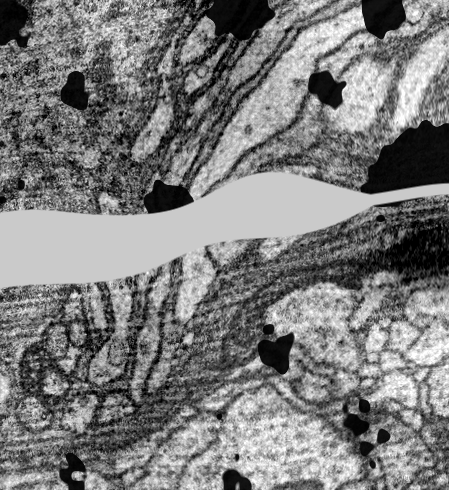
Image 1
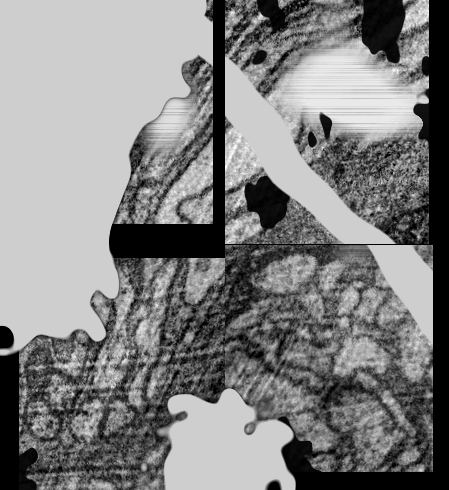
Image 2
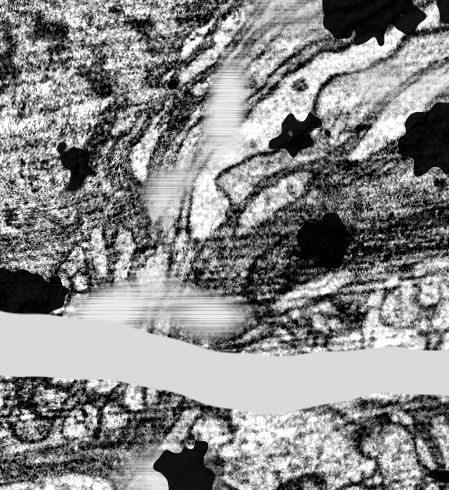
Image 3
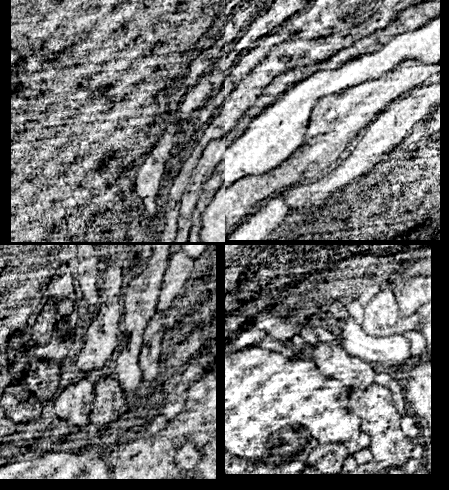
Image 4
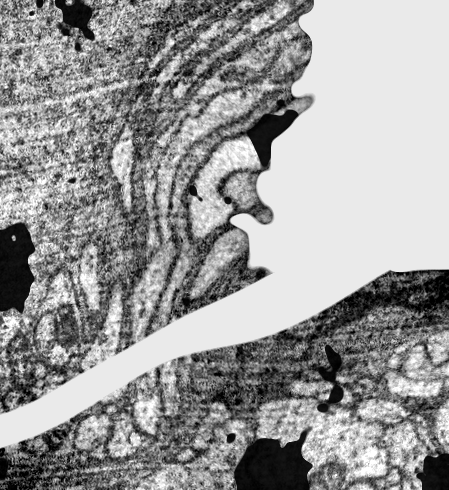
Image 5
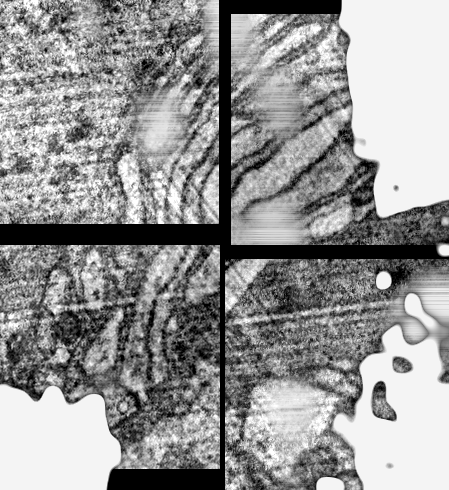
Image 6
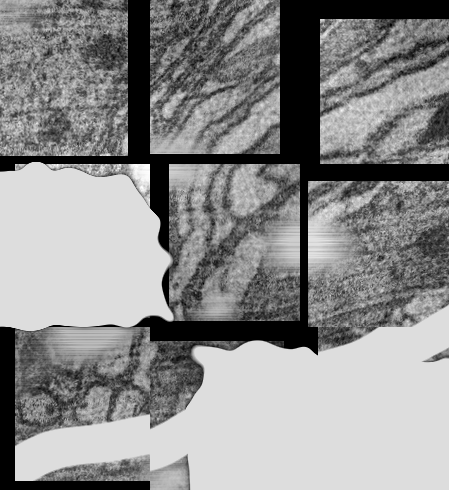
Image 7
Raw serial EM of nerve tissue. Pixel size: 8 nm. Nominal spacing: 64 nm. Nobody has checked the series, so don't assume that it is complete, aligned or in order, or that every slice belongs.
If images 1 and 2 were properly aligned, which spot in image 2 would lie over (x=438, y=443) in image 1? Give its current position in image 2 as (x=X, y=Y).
(x=411, y=416)

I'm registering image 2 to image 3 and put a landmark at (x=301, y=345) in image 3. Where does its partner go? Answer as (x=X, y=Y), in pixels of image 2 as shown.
(x=270, y=360)

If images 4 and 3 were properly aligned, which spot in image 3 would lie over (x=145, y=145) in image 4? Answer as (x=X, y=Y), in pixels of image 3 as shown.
(x=136, y=125)

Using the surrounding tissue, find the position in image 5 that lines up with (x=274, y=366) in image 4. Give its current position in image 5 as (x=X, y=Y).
(x=308, y=412)

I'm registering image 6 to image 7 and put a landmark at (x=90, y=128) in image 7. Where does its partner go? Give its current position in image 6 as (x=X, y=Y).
(x=112, y=130)

